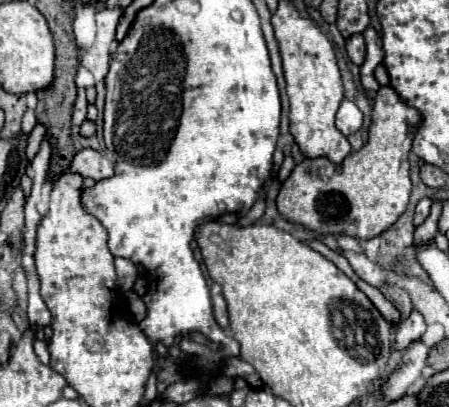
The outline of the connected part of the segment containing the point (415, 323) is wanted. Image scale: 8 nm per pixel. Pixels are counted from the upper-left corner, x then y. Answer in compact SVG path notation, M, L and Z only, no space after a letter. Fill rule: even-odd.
M414 309L408 319L400 321L400 325L398 325L398 329L396 329L396 339L394 339L392 347L394 347L394 349L406 349L408 343L420 339L420 337L424 335L424 331L426 331L424 317Z

